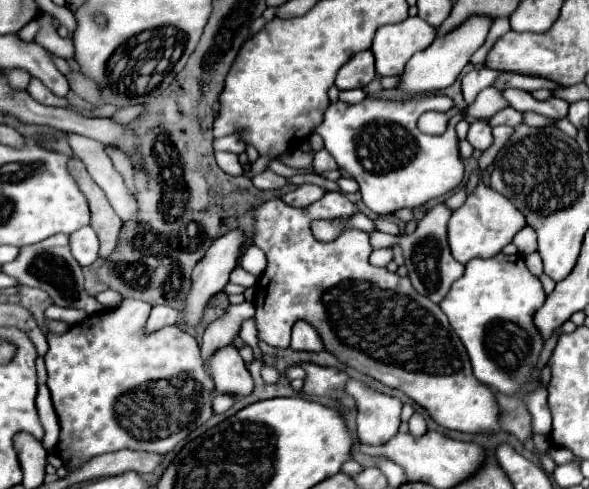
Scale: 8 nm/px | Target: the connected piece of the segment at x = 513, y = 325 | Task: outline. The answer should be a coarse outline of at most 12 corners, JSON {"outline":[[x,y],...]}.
{"outline":[[524,259],[468,261],[440,303],[476,379],[552,429],[534,369],[542,283]]}

